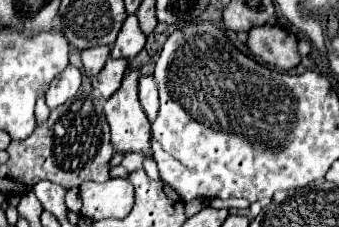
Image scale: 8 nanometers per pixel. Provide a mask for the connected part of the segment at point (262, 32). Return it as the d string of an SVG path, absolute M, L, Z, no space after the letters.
M262 25L250 29L246 47L254 61L270 69L290 71L300 63L296 35L280 25Z

